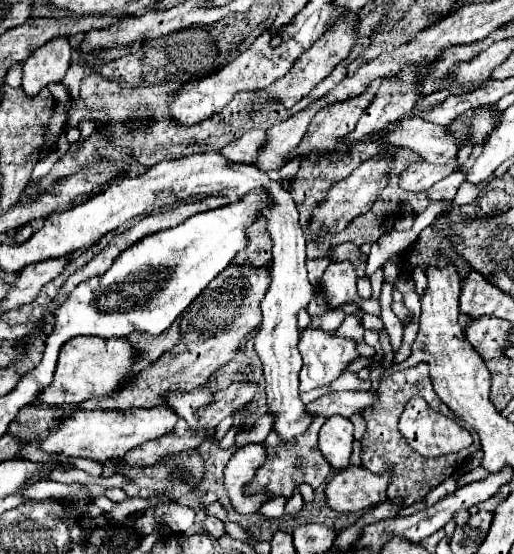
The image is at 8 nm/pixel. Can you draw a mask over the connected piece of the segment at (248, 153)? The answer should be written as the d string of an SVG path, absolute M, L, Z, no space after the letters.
M247 131L239 139L227 143L219 153L233 163L255 163L259 147L265 143L265 131Z

